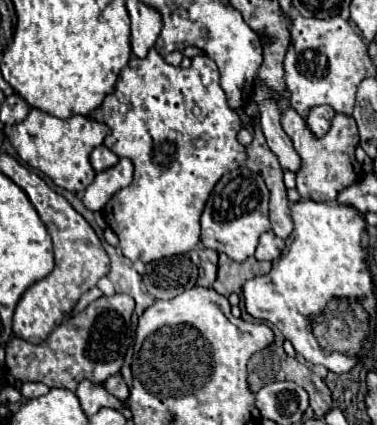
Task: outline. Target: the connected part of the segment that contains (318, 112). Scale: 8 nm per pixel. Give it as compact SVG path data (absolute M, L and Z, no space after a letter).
M329 105L313 107L309 117L307 117L307 127L311 129L311 133L315 137L323 137L329 131L329 125L331 125L333 117L335 117L335 113L333 113L333 109L329 109Z

